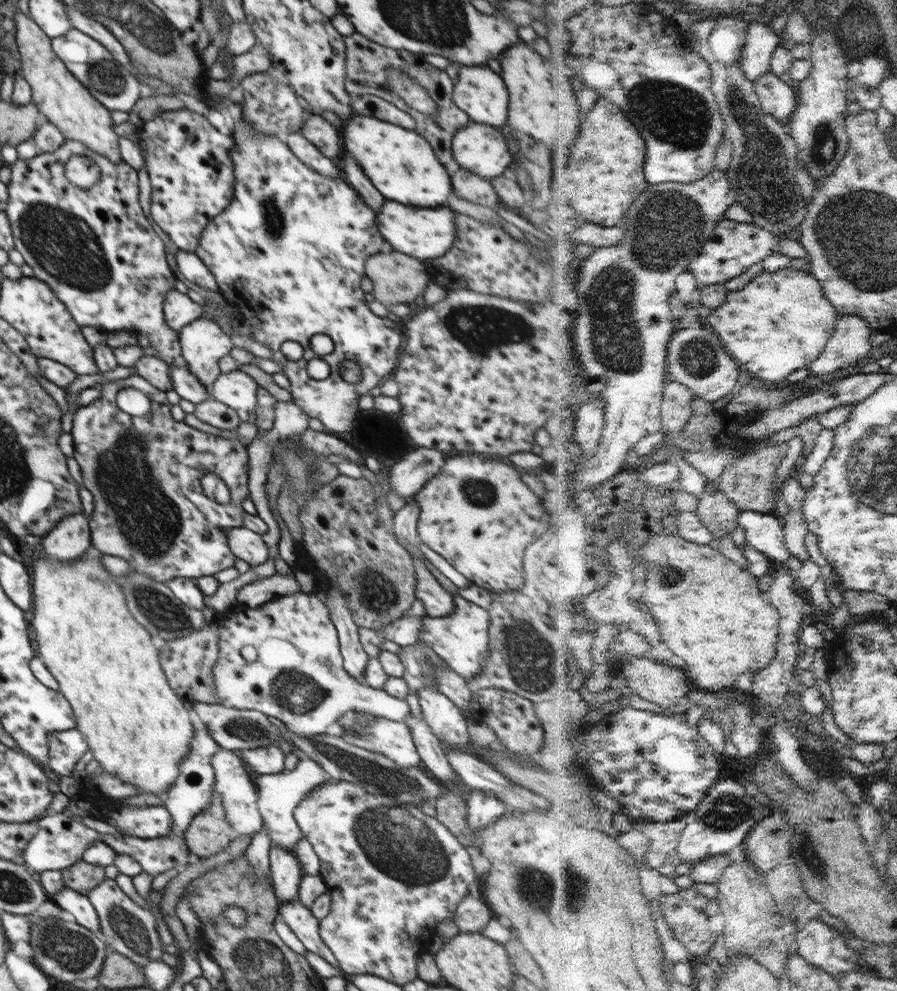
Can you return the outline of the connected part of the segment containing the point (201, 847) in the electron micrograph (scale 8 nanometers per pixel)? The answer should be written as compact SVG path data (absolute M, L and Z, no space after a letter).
M213 788L211 806L197 814L185 831L185 841L189 852L201 858L208 858L232 846L237 833L226 819L221 794Z

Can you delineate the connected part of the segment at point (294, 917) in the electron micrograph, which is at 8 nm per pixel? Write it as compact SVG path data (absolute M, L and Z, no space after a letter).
M297 898L280 904L279 912L282 913L284 922L302 941L307 951L319 954L324 960L339 969L336 957L319 935L319 920L312 915L307 906L304 906Z

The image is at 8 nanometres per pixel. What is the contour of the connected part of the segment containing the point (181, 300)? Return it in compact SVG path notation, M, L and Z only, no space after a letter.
M177 289L166 293L163 306L167 325L179 334L179 330L193 320L205 316L204 301L192 294L182 294Z

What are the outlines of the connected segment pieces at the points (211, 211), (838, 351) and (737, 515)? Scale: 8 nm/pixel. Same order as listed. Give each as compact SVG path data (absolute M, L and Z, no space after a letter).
M189 109L163 111L143 124L139 138L145 144L145 168L152 186L151 216L180 251L194 253L206 225L234 199L234 163L229 152L235 145L231 135L218 132L202 114Z
M854 314L842 315L829 347L820 359L809 366L812 374L830 374L866 358L874 348L874 332L865 318Z
M717 481L709 482L705 495L701 498L698 510L704 524L714 533L715 542L724 540L741 526L742 510L734 504Z

